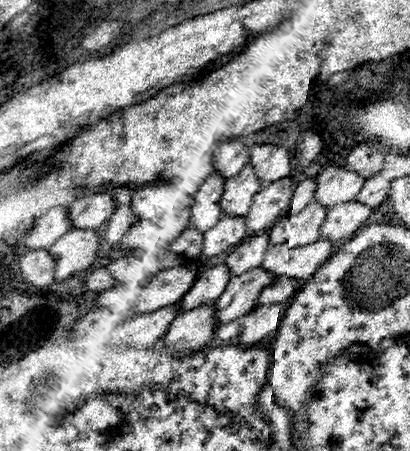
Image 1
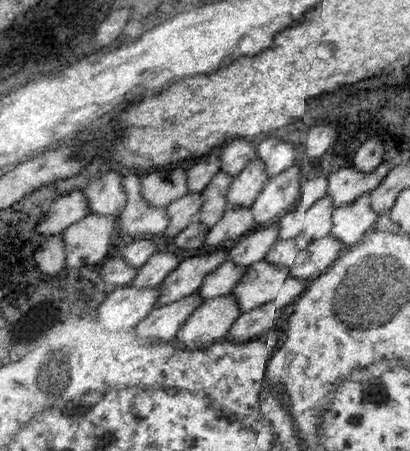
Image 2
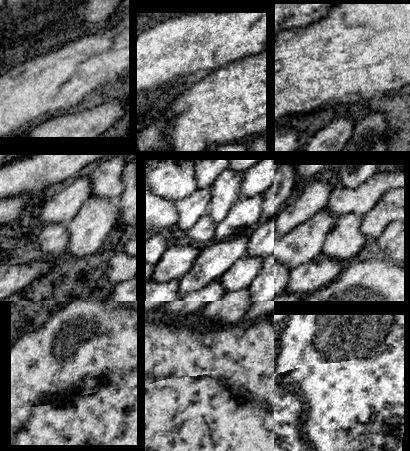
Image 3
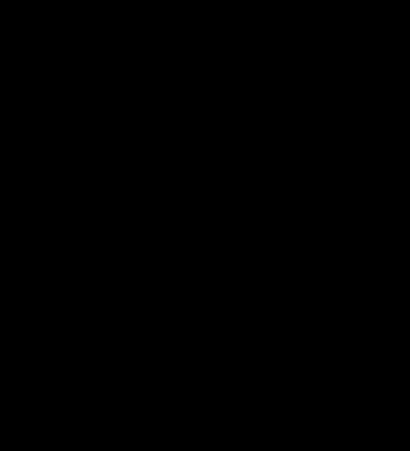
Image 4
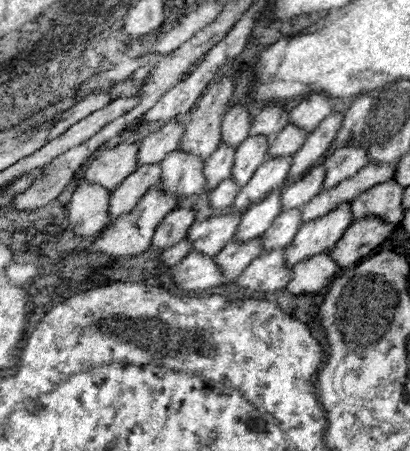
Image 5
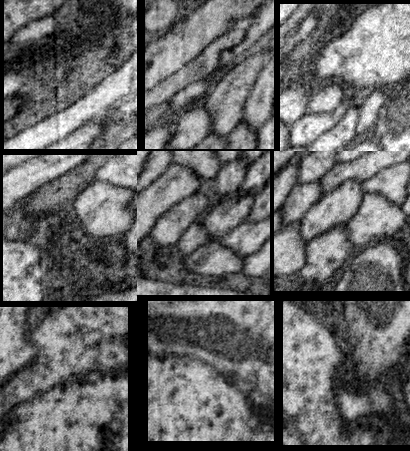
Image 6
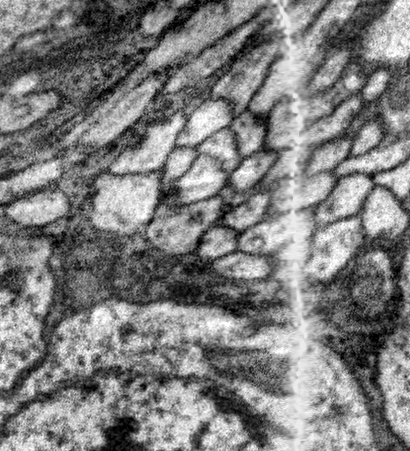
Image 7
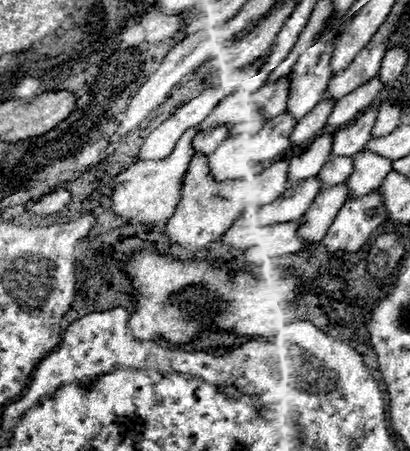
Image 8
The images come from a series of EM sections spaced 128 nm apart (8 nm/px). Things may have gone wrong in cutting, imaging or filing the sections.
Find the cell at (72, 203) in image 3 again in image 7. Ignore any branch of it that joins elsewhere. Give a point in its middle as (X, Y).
(151, 152)

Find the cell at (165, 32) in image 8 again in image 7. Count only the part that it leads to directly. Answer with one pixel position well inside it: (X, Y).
(156, 20)

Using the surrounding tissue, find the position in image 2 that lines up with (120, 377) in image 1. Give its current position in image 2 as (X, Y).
(117, 378)

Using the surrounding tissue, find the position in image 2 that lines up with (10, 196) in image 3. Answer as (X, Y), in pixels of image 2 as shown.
(21, 197)

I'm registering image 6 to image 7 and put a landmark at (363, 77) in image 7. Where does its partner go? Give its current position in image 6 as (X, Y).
(370, 85)

